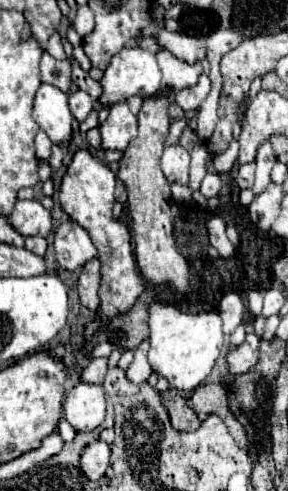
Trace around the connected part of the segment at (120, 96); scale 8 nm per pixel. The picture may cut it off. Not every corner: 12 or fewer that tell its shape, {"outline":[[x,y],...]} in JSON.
{"outline":[[124,47],[100,79],[96,107],[160,91],[156,55]]}

